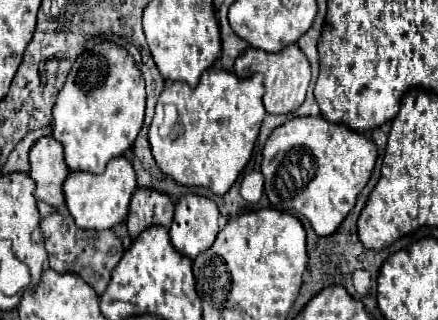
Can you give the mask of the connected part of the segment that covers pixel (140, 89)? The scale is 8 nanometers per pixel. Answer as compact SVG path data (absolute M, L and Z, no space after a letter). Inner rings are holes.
M103 42L83 52L67 76L53 108L53 138L65 148L65 162L71 172L101 174L105 164L129 150L143 126L145 80L131 56Z

